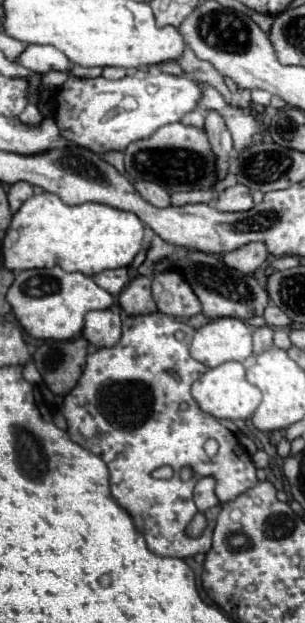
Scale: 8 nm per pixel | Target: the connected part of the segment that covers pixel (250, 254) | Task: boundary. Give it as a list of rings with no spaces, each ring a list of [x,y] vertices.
[[[255,241],[255,243],[247,243],[235,251],[229,251],[223,255],[225,265],[235,267],[237,271],[243,273],[253,273],[257,267],[261,267],[265,261],[269,259],[269,251],[265,247],[265,243]]]

